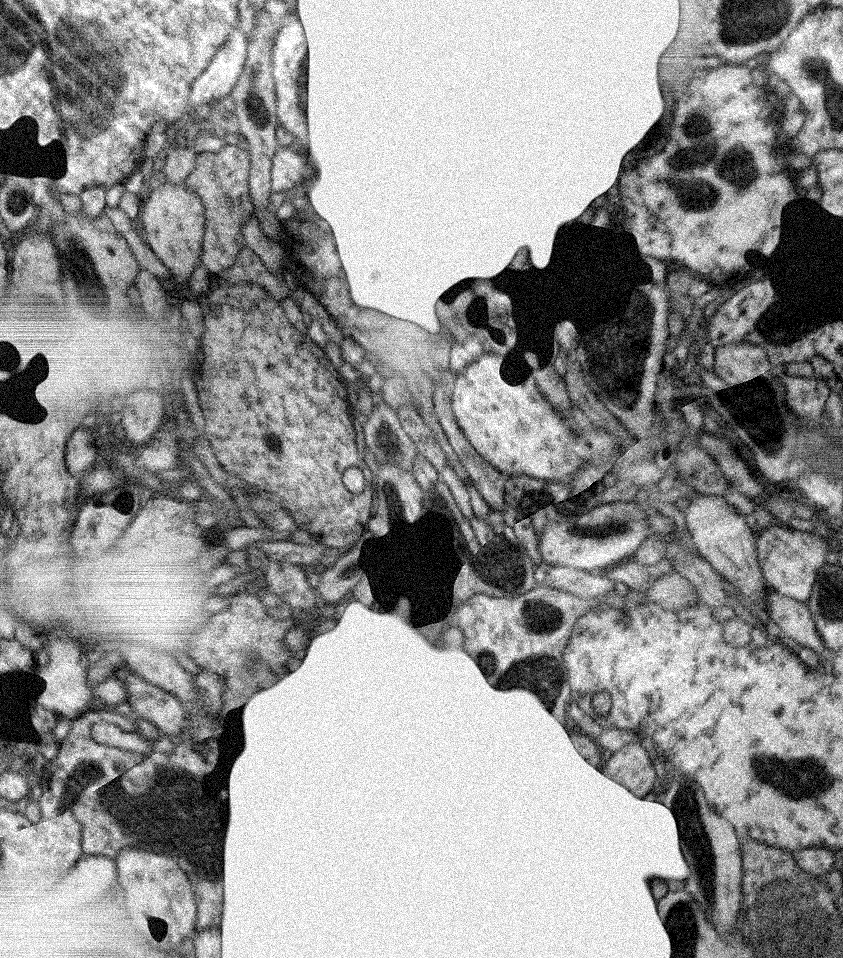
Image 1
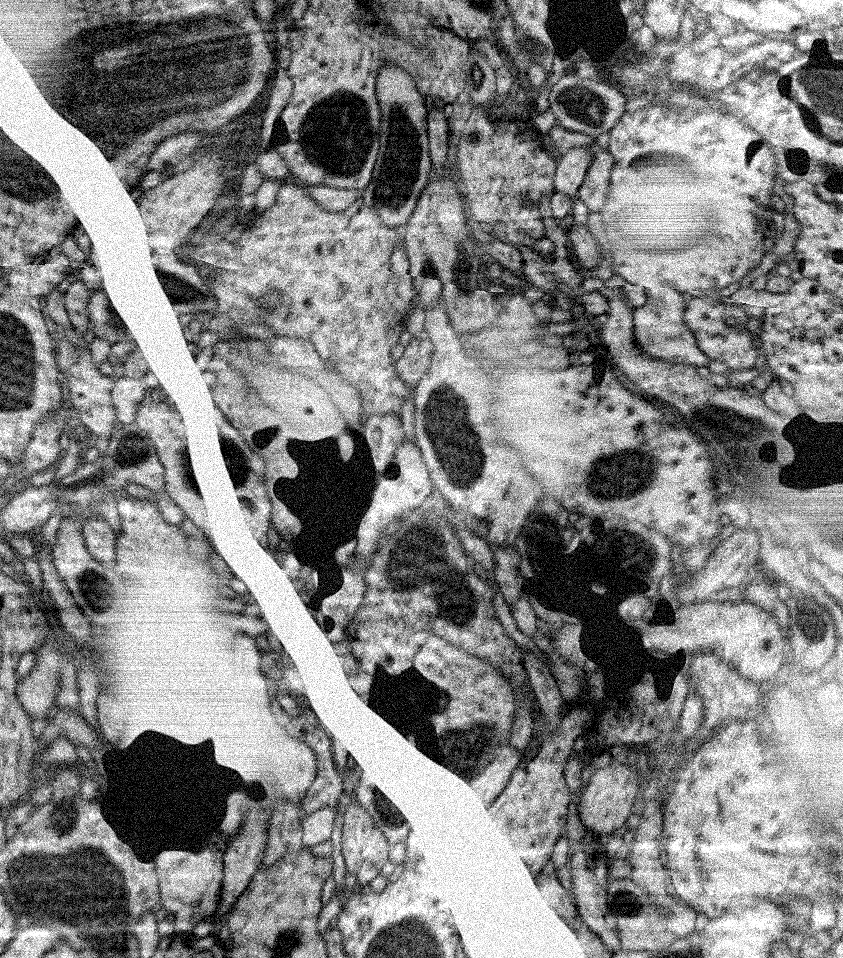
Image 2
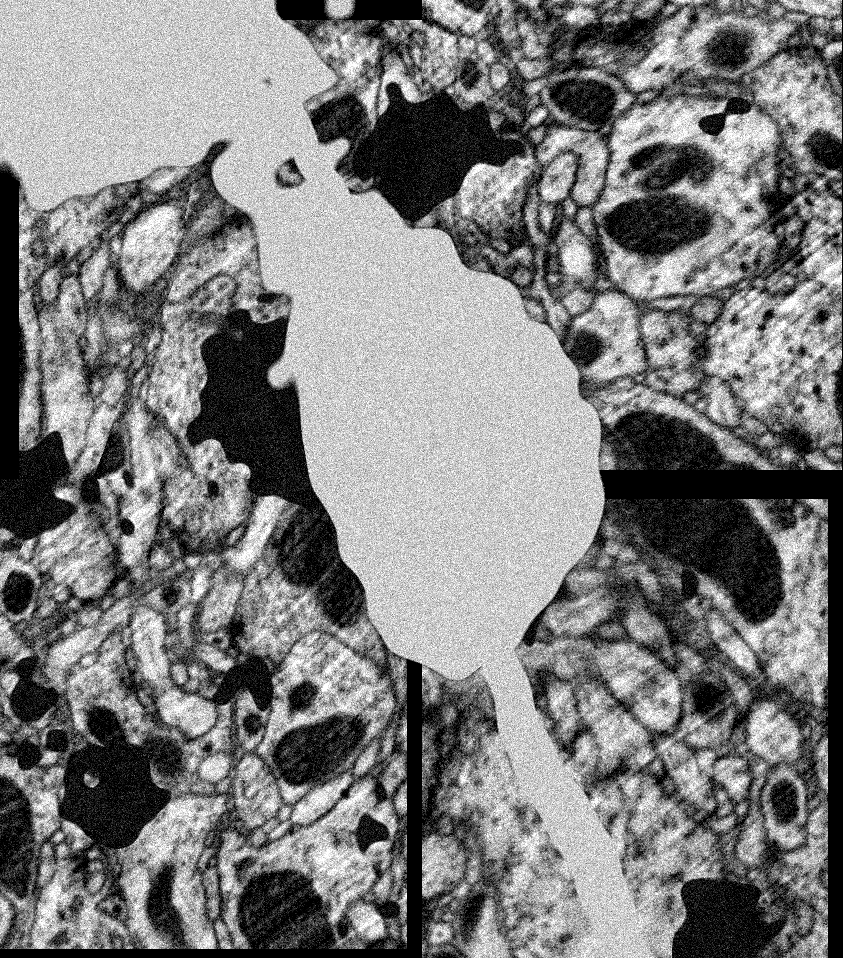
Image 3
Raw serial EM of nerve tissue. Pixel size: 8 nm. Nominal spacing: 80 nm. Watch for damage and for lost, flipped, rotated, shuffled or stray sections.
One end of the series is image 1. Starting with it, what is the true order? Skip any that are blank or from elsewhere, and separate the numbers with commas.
1, 3, 2

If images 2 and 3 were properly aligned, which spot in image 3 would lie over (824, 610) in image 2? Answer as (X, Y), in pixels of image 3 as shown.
(728, 683)

